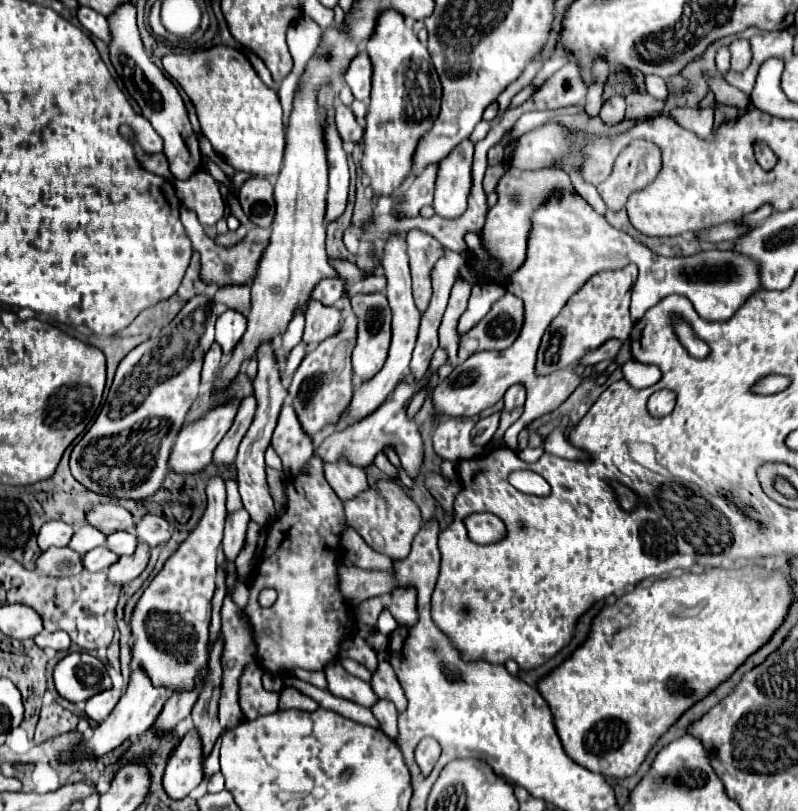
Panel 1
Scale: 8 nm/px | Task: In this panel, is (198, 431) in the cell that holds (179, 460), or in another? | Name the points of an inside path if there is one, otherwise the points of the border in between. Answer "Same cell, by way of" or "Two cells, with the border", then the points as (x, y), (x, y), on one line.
Same cell, by way of (190, 449)

